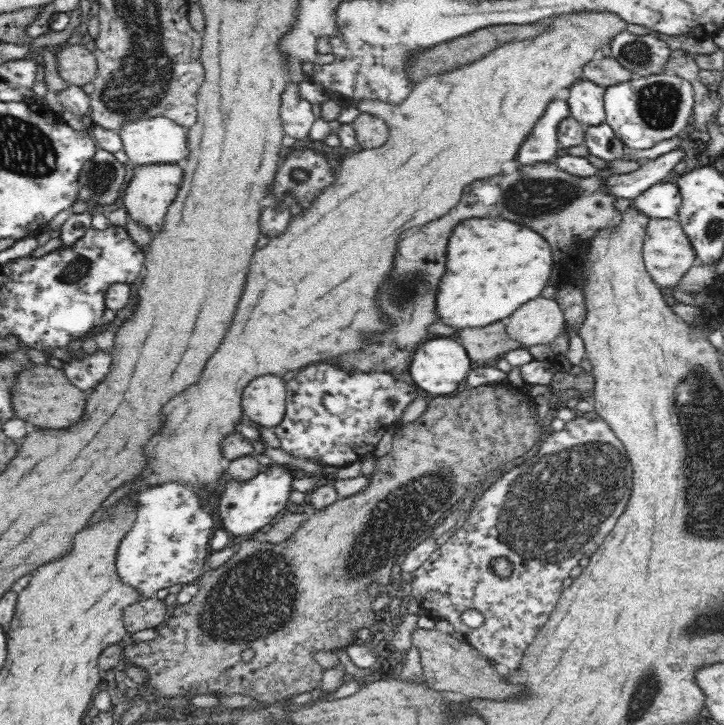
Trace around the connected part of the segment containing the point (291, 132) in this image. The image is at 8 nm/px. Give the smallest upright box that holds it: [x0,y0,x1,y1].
[279,83,317,138]

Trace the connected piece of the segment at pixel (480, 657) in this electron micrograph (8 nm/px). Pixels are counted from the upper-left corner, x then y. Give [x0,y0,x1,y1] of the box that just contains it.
[411,627,518,700]

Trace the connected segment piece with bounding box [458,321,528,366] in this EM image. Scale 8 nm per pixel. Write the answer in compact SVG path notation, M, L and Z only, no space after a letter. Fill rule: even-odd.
M498 321L485 327L464 328L464 330L458 332L459 343L466 349L473 365L477 364L477 366L483 366L484 362L494 360L494 358L499 358L504 353L510 352L510 350L514 350L518 347L528 347L522 345L517 340L510 338L507 335L505 328L506 325L504 321Z

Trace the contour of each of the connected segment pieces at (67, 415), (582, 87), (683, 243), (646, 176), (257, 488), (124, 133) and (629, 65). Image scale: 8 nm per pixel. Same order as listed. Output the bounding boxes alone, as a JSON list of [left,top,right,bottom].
[[11,365,86,428],[567,79,605,126],[643,218,696,288],[603,149,684,200],[214,466,296,541],[117,116,188,166],[611,31,670,76]]

